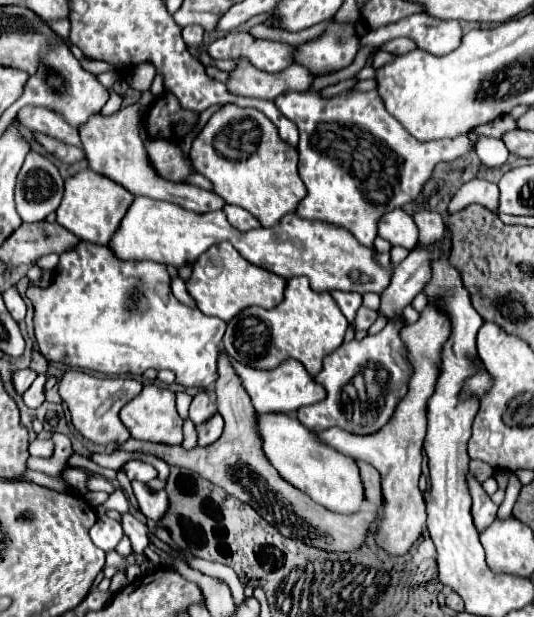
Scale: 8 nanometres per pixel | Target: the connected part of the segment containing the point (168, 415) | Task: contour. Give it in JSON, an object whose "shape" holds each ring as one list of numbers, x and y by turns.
{"shape":[[157,384,145,386,141,394,121,410,121,420,129,428,131,436,137,440,151,440,151,442,165,442,165,444,183,442,183,432,181,432,183,420,175,410,175,394]]}

